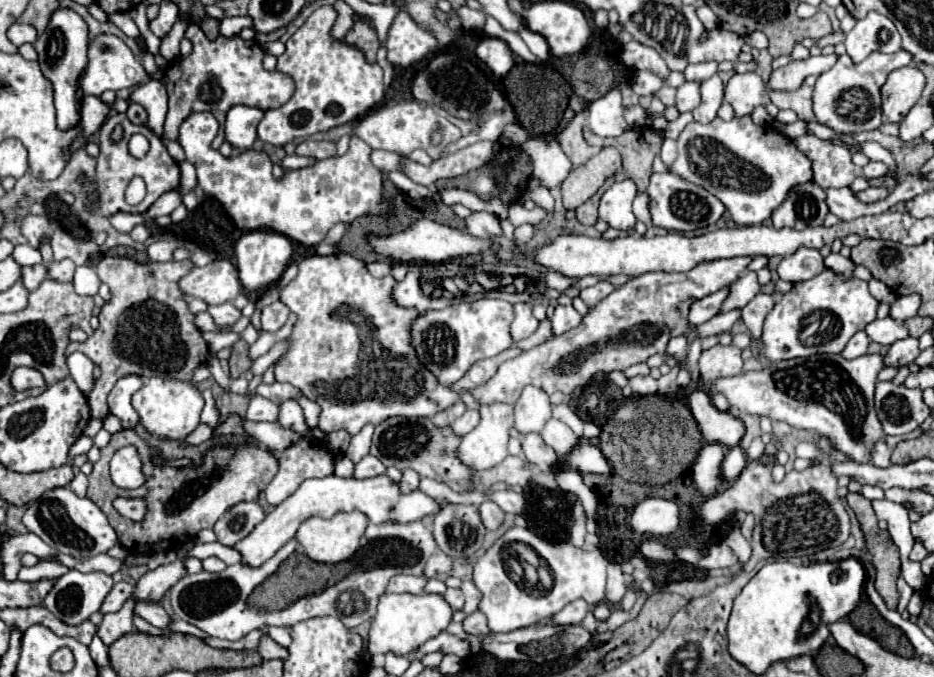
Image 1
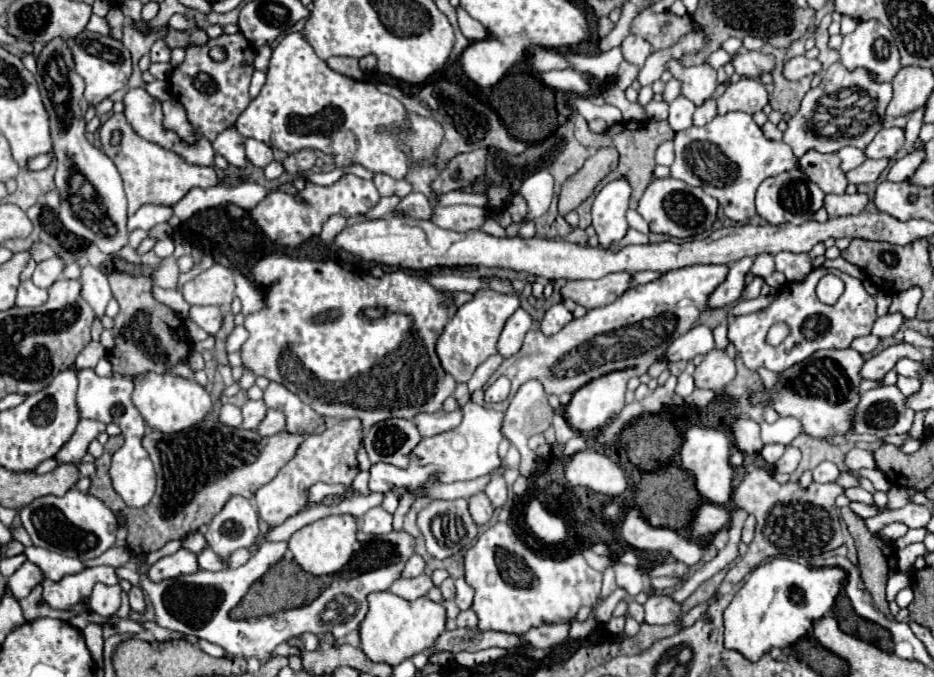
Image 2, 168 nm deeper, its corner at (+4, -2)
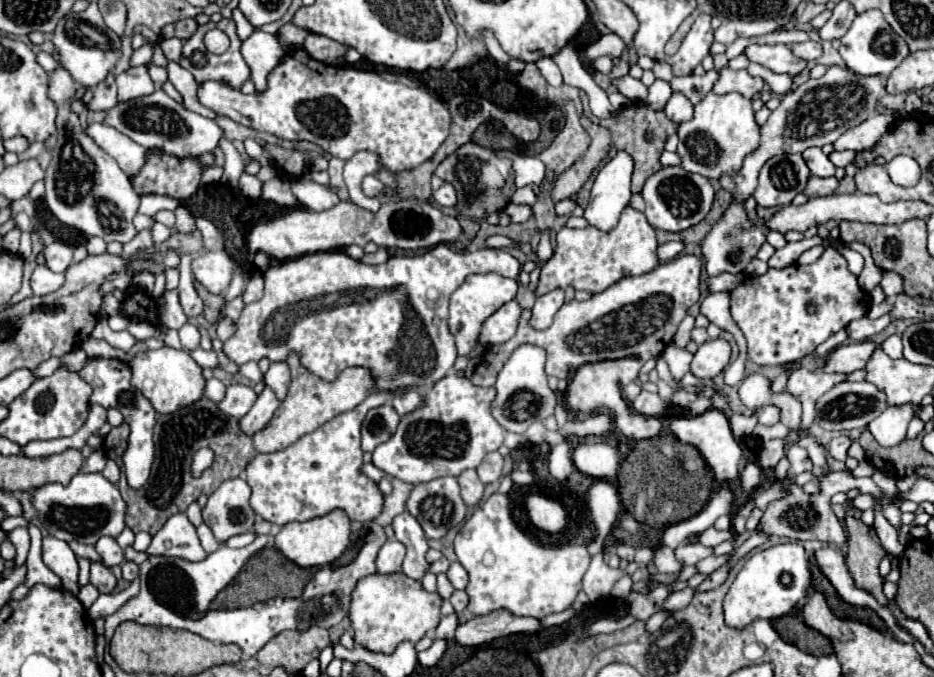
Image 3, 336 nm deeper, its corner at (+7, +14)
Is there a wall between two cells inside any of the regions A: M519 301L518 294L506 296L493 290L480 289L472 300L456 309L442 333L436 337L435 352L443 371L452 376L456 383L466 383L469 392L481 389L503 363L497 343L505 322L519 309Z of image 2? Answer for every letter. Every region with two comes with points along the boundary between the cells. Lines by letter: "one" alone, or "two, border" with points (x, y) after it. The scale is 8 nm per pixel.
A: two, border (497, 353), (487, 357), (465, 382)

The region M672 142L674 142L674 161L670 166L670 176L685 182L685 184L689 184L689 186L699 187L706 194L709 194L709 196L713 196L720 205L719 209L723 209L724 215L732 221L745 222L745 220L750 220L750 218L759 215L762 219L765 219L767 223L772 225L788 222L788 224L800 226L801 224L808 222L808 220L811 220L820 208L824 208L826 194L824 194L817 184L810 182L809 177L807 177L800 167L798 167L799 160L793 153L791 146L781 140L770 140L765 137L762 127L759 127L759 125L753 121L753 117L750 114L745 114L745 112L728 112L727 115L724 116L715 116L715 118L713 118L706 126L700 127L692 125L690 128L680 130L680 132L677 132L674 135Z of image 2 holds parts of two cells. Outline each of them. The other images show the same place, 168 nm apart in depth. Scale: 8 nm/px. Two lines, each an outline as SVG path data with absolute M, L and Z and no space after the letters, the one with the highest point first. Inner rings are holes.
M728 112L727 115L715 116L706 126L690 126L674 135L674 161L670 166L670 176L699 187L709 196L715 198L724 215L735 222L745 222L757 216L756 193L766 179L774 179L779 174L798 168L798 157L793 153L789 144L783 141L770 140L764 136L762 127L759 127L753 117L745 112Z
M798 167L783 172L774 179L766 179L759 185L756 193L756 210L757 214L769 224L778 225L788 222L800 226L811 220L820 208L824 208L825 196L821 188L810 182L809 177Z

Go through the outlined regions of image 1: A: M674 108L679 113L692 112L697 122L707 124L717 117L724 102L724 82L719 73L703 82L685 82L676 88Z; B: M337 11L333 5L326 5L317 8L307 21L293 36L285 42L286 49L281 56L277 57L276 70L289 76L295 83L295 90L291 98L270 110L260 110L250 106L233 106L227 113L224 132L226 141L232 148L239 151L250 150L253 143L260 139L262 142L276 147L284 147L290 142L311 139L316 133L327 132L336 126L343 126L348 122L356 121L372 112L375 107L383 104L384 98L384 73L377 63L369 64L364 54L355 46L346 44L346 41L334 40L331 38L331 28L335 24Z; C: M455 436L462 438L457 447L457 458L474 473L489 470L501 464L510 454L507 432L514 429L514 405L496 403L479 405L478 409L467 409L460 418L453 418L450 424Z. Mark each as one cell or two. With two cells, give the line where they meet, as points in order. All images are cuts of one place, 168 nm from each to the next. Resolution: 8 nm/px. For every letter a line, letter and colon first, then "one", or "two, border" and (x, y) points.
A: two, border (700, 83), (700, 102), (691, 111)
B: two, border (264, 111), (256, 126), (258, 138)
C: two, border (478, 409), (478, 422), (463, 438)

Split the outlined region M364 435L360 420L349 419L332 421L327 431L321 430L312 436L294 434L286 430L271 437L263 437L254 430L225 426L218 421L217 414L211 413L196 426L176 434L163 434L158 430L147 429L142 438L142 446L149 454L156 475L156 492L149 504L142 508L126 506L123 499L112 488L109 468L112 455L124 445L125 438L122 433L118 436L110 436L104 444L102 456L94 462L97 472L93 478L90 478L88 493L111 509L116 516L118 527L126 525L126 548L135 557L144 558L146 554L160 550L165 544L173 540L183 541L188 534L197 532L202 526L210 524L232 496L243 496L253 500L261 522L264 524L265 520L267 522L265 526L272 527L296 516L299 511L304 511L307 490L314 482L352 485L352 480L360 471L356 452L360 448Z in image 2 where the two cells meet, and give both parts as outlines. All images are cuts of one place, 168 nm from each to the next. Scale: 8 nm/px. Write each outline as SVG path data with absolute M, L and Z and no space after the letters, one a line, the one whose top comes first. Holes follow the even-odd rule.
M211 413L196 426L176 434L163 434L147 429L142 446L147 450L156 475L156 492L149 504L142 508L126 506L123 499L112 488L109 468L114 452L124 445L122 433L110 436L104 451L94 462L97 469L91 479L88 493L101 500L115 514L118 527L126 525L126 548L135 557L160 550L173 540L183 541L188 534L199 531L211 520L232 496L243 496L253 500L257 490L268 484L279 470L291 460L300 444L306 440L304 434L288 430L271 437L263 437L257 431L242 427L230 428L218 421Z
M360 420L332 421L327 431L321 430L312 436L306 435L295 455L279 470L275 478L268 484L261 486L253 499L254 506L260 516L261 522L267 527L277 526L304 511L307 502L307 490L314 482L329 484L341 483L352 485L352 480L358 474L356 452L365 433Z

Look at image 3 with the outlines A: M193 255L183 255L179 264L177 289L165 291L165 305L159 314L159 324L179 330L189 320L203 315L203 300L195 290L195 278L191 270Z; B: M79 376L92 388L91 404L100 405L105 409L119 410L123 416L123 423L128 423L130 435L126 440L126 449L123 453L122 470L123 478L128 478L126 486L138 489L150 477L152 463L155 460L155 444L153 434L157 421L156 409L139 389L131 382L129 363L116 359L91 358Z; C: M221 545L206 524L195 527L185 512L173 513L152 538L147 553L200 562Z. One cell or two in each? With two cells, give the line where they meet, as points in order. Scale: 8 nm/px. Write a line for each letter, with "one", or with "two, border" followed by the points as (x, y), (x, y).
A: two, border (177, 289), (177, 298), (181, 310), (190, 319)
B: one
C: two, border (197, 527), (196, 534), (200, 545), (207, 554)

